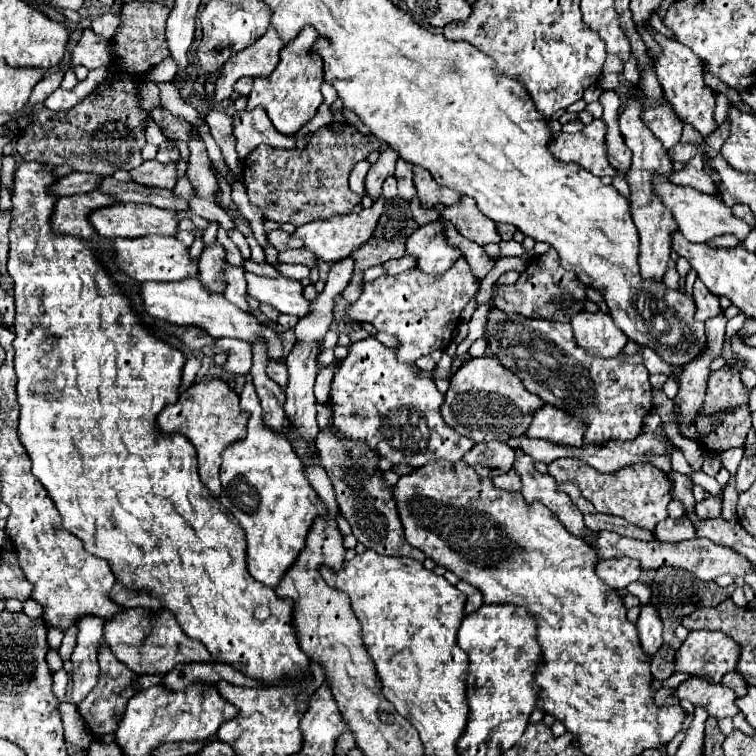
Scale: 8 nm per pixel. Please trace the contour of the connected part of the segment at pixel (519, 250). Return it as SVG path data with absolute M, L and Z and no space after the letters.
M509 240L509 242L501 242L501 256L529 256L529 252L523 250L523 246L515 240Z

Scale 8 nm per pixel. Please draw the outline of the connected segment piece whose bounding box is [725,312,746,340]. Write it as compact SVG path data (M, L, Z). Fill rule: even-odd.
M742 312L737 314L735 317L729 319L726 324L725 336L727 336L729 340L731 340L732 336L742 329L745 320L746 316Z

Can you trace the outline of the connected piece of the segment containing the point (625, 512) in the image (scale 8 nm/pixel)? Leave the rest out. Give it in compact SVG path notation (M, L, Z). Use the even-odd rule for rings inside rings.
M559 458L549 464L549 474L557 482L575 482L583 494L601 514L621 516L627 522L655 530L655 526L667 518L667 504L671 500L671 482L667 482L667 474L649 462L639 462L633 466L625 466L613 474L603 474L587 466L577 458Z

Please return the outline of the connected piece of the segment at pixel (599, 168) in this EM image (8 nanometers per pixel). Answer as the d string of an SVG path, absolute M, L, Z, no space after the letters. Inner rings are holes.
M593 120L581 132L565 134L559 132L551 142L551 152L563 162L577 162L581 168L603 178L611 176L611 164L607 162L605 144L605 122Z

